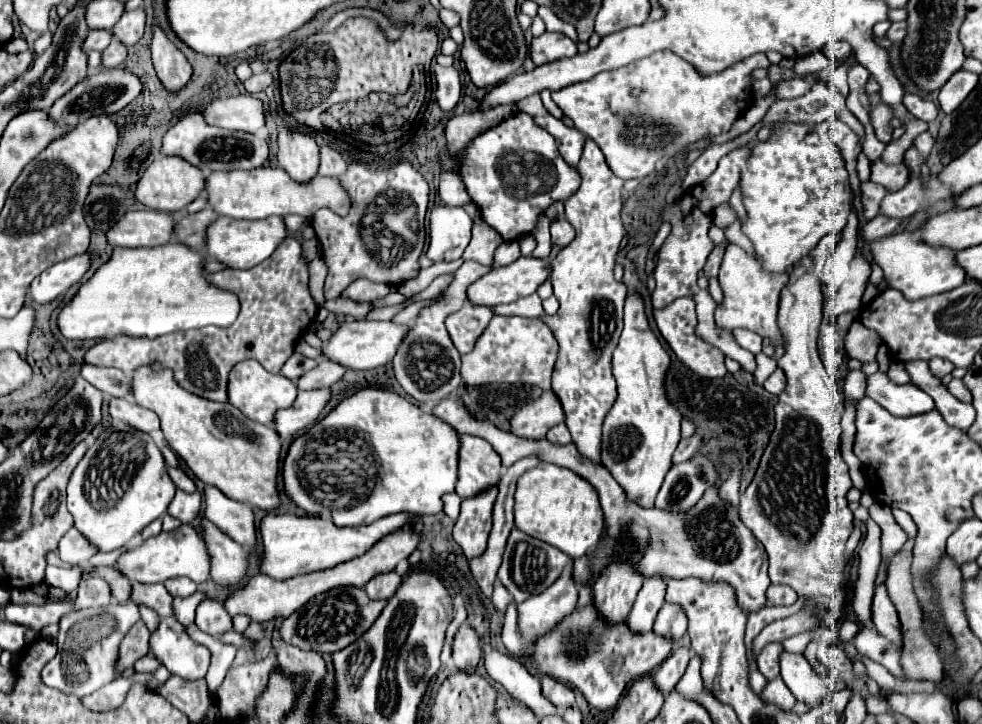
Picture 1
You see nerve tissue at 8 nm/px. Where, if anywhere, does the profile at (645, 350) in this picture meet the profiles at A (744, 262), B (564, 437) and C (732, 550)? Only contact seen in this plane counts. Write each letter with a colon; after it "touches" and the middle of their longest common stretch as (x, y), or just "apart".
A: apart
B: apart
C: touches (623, 489)

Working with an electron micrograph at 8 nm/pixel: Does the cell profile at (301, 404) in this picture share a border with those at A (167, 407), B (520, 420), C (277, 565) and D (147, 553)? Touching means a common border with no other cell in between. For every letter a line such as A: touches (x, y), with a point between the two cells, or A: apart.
A: touches (277, 434)
B: apart
C: apart
D: apart

